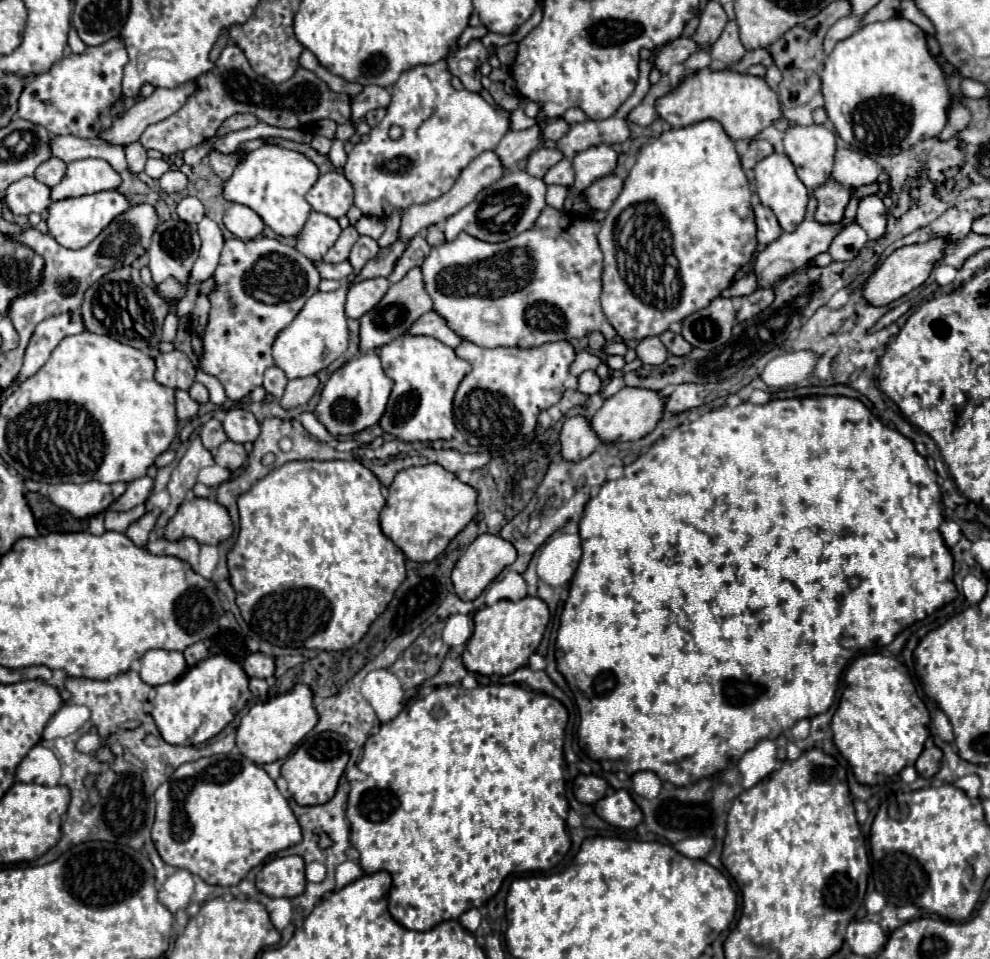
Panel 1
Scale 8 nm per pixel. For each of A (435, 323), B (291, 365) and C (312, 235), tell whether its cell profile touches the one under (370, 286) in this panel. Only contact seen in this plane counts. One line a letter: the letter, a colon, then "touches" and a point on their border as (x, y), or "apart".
A: apart
B: touches (345, 300)
C: apart

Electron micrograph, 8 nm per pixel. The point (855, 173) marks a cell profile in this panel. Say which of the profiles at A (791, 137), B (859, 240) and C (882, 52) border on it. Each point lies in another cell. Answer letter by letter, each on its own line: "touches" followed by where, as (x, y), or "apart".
A: touches (834, 163)
B: apart
C: touches (859, 150)

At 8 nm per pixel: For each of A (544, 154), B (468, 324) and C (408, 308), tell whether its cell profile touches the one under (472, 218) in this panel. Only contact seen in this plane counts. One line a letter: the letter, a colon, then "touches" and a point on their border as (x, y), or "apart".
A: touches (531, 175)
B: touches (500, 241)
C: apart

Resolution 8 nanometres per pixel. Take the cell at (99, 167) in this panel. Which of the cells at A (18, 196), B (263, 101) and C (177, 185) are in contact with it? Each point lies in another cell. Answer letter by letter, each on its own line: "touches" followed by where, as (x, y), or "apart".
A: touches (49, 196)
B: apart
C: apart

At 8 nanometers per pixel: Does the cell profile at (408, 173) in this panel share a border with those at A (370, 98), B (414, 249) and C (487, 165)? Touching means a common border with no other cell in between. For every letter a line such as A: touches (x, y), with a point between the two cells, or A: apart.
A: touches (390, 98)
B: apart
C: touches (453, 184)

